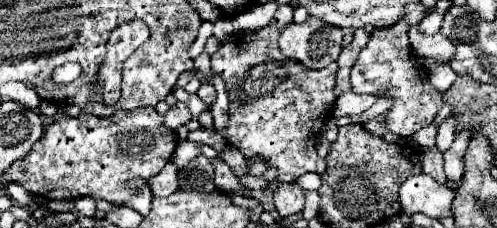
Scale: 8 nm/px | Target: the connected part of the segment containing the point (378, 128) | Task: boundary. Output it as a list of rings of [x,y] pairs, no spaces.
[[[382,113],[382,115],[378,115],[378,117],[372,117],[372,119],[368,119],[368,121],[362,121],[362,125],[364,125],[364,129],[370,131],[372,135],[384,137],[386,131],[388,131],[388,127],[386,127],[384,121],[386,121],[386,115]]]

